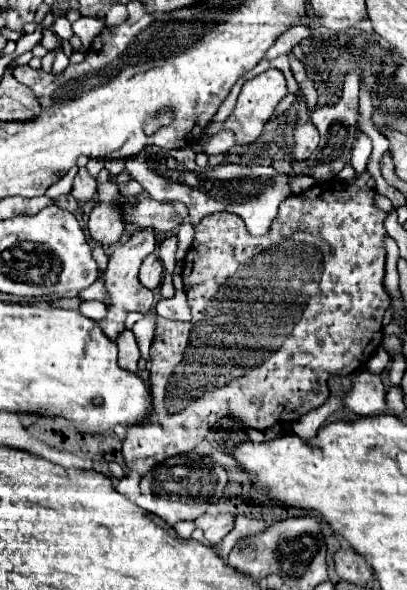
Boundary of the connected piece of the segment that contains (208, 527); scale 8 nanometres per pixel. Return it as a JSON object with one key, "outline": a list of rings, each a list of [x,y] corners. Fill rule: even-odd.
{"outline":[[[203,514],[197,520],[193,520],[197,528],[201,528],[205,532],[205,540],[211,546],[221,544],[221,540],[233,530],[235,526],[235,516],[231,514],[221,514],[221,516],[211,516],[211,514]]]}

